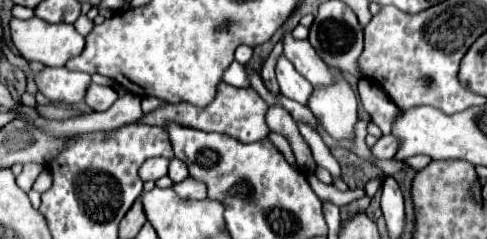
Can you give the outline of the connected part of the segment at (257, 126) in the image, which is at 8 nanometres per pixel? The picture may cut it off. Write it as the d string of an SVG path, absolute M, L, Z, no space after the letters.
M221 84L217 98L207 106L207 108L195 108L189 104L167 104L163 108L157 108L151 114L145 114L141 120L143 124L155 124L163 126L165 122L179 122L203 132L225 132L241 142L255 142L261 138L267 138L269 128L265 124L265 114L267 114L269 104L253 90L253 88L235 88L229 84Z

